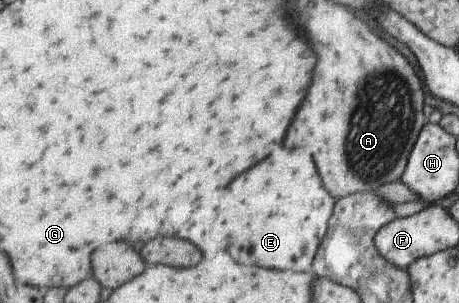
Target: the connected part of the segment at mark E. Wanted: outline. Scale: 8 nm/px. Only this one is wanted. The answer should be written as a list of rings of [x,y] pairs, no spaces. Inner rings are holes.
[[[278,148],[254,170],[238,176],[238,180],[230,184],[230,192],[210,192],[210,196],[202,196],[202,214],[196,218],[194,224],[202,224],[206,236],[194,236],[192,242],[198,244],[198,248],[202,248],[204,256],[208,258],[212,258],[212,254],[218,254],[220,250],[228,250],[232,244],[240,244],[238,250],[244,252],[244,256],[240,258],[250,260],[256,266],[312,273],[314,260],[326,239],[332,208],[334,198],[326,192],[322,184],[312,152],[308,148]]]

